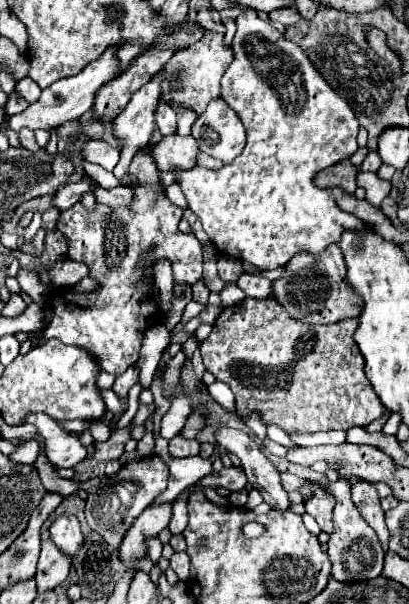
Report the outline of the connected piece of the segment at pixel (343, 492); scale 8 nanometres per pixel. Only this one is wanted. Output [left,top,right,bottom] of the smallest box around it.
[325,480,383,582]

